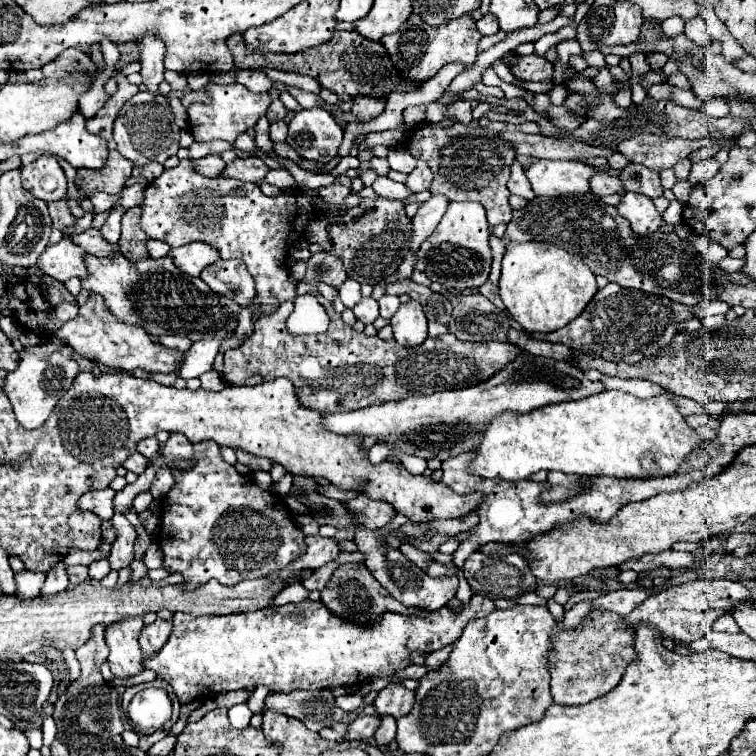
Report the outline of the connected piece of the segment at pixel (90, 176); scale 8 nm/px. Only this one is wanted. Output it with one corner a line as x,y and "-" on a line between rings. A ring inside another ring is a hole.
110,152
108,164
104,164
100,172
78,172
76,184
80,196
88,196
92,192
118,194
122,190
122,182
130,178
132,166
132,160
126,160
120,152

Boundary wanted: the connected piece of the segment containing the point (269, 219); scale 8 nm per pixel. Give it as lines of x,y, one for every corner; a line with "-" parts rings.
180,160
176,168
166,168
160,178
150,182
144,190
142,222
148,238
162,240
172,248
188,242
206,242
220,250
220,258
240,258
256,280
256,298
250,302
254,314
268,314
280,302
292,300
294,284
288,282
284,258
294,240
304,234
304,226
316,214
342,214
344,198
350,194
350,178
340,176
338,184
318,188
316,194
326,200
330,208
308,200
298,188
288,190
286,198
268,198
252,182
230,178
204,178
192,168
192,160

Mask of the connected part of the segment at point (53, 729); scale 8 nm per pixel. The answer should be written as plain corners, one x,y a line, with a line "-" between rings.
45,714
44,721
42,724
43,733
43,745
50,747
52,742
56,739
57,726
54,719
51,716

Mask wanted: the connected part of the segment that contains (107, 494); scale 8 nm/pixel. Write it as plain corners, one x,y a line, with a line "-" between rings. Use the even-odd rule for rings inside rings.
102,488
102,490
90,490
80,498
80,508
82,510
90,510
96,516
100,516
100,520
110,520
114,516
114,508
112,508
112,500
114,500
114,490
112,488

